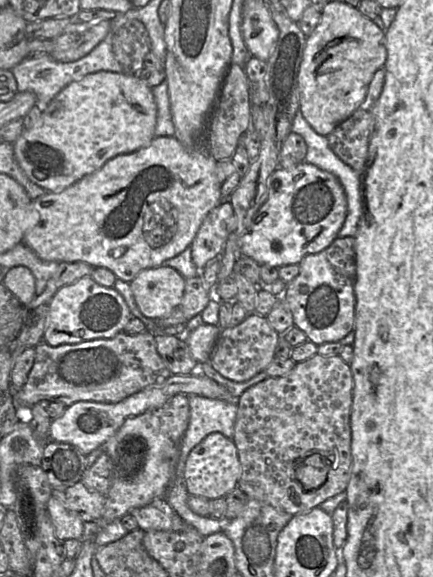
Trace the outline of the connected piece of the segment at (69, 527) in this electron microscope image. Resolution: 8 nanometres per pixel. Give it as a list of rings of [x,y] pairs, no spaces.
[[[53,496],[47,502],[47,512],[59,540],[83,538],[84,521],[77,514],[67,510]]]

